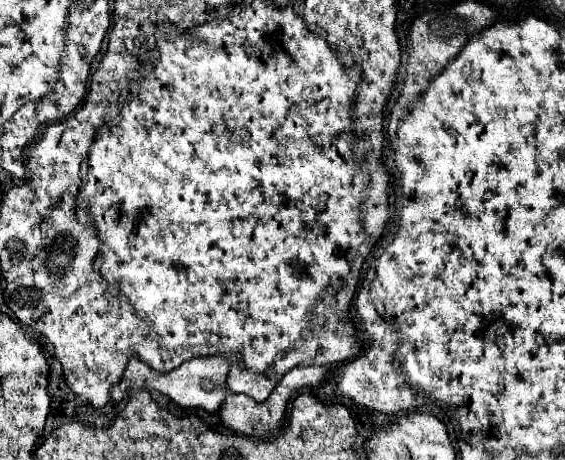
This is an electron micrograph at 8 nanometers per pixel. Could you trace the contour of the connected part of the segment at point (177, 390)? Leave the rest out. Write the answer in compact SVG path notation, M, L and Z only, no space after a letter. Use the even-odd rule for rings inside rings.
M131 356L123 378L115 387L113 386L110 396L111 399L118 402L129 390L141 390L145 386L145 390L161 392L161 394L169 396L173 402L197 402L197 408L203 408L207 412L219 412L223 400L229 396L229 390L227 390L229 370L231 370L231 360L227 360L227 356L191 358L167 374L155 372L153 368L143 364L139 360L139 356Z

